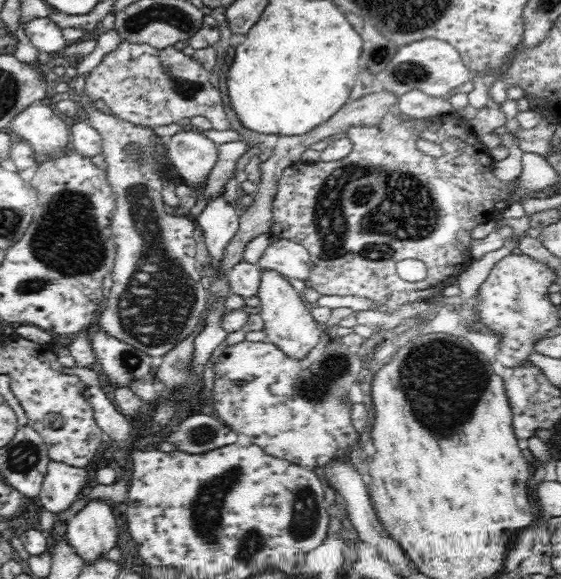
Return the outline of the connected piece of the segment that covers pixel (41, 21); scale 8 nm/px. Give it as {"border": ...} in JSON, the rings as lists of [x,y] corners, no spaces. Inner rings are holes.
{"border":[[[50,16],[32,18],[23,23],[23,29],[32,45],[44,52],[58,52],[68,45],[63,37],[63,28]]]}

